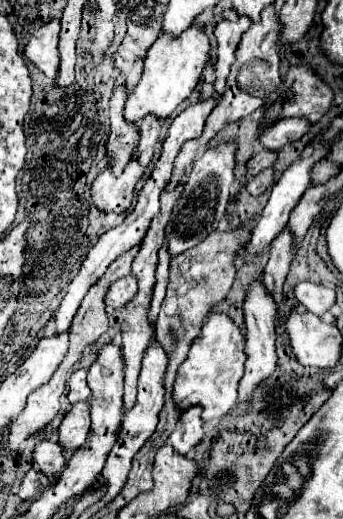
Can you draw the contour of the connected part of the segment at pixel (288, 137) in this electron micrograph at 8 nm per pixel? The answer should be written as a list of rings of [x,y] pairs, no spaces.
[[[283,118],[279,122],[273,122],[271,126],[267,126],[261,136],[259,136],[259,142],[263,144],[263,148],[267,150],[281,150],[283,146],[299,140],[303,134],[309,132],[309,124],[303,122],[301,118]]]

